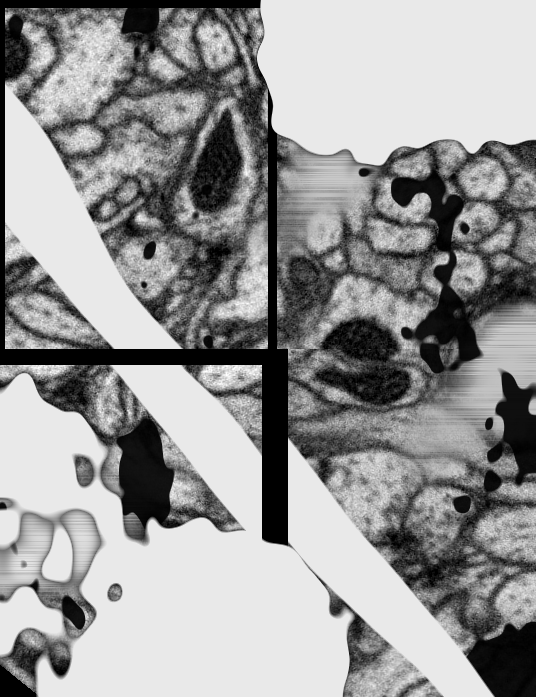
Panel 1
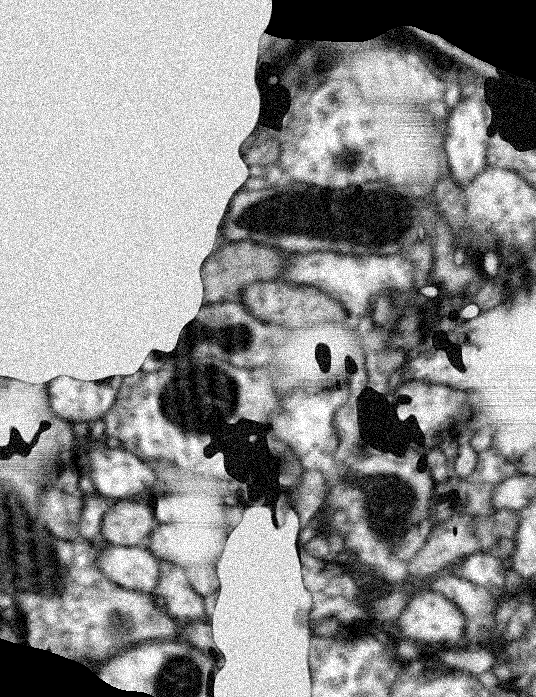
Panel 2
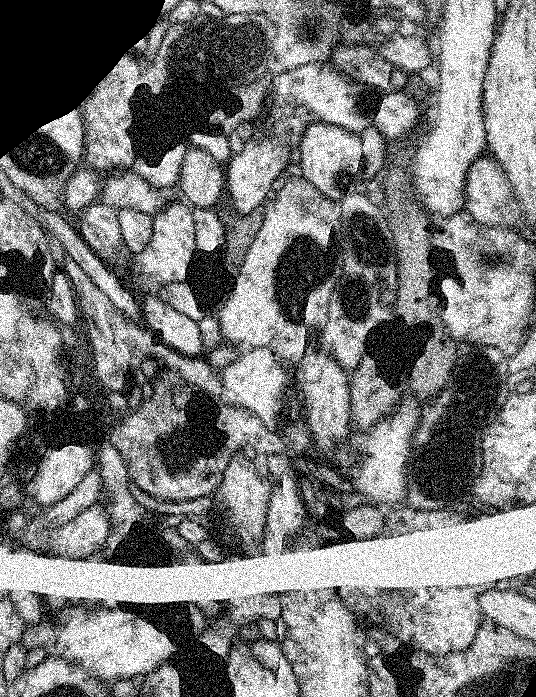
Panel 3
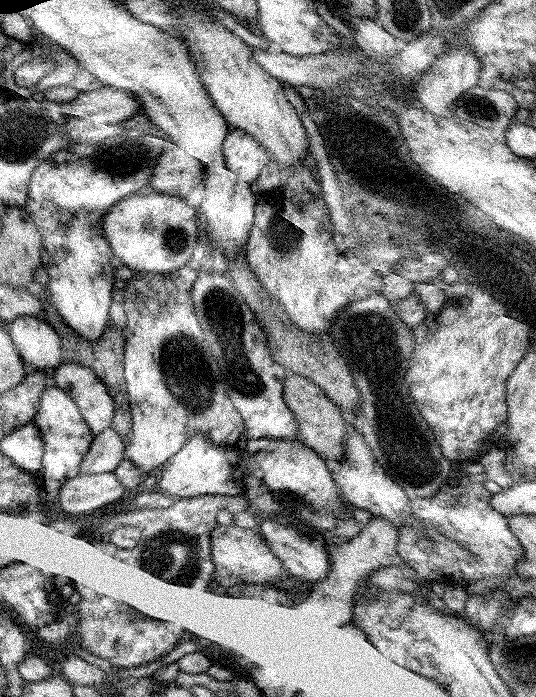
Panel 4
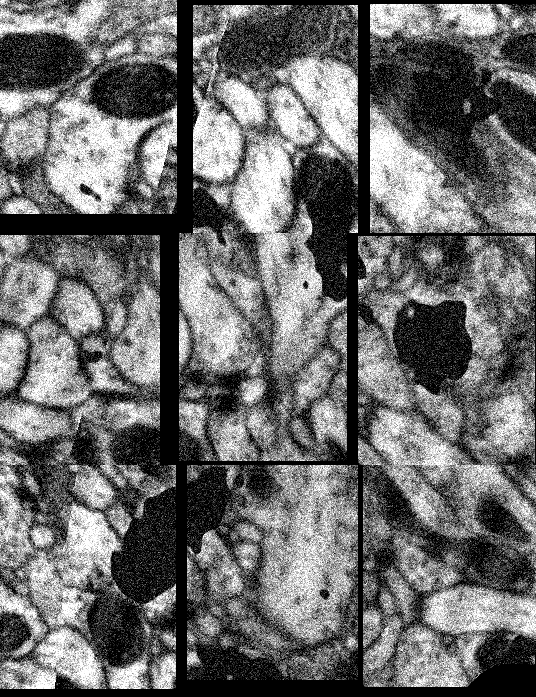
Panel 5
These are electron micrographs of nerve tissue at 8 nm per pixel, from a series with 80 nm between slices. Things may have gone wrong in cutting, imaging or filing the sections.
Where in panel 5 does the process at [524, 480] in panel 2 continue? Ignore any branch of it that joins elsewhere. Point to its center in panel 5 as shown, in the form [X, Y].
[212, 551]

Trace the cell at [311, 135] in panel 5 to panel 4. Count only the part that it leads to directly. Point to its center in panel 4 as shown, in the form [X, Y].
[245, 159]

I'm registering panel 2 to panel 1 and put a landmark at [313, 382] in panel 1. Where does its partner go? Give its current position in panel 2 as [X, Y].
[242, 329]

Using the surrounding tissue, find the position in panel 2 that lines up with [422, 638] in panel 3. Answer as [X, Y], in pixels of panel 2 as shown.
[530, 219]

